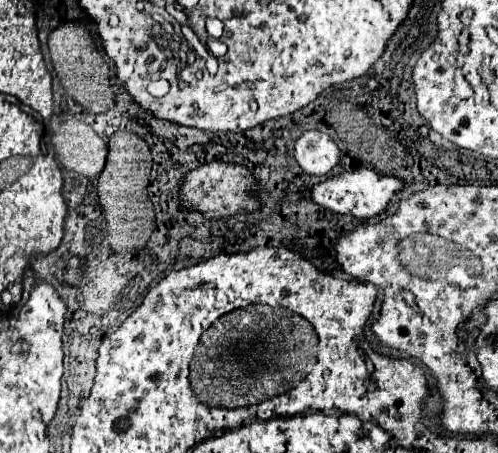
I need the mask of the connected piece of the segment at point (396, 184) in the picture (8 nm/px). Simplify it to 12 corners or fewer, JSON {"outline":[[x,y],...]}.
{"outline":[[374,169],[332,175],[312,201],[334,213],[370,219],[402,189]]}

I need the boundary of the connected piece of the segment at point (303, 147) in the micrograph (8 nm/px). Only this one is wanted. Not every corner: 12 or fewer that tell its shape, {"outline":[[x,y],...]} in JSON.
{"outline":[[304,131],[296,161],[326,175],[340,161],[338,145],[322,131]]}

